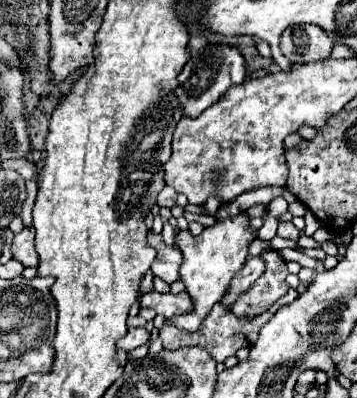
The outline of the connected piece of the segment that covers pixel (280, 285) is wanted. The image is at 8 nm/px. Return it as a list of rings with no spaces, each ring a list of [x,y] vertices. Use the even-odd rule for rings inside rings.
[[[269,249],[262,253],[262,259],[266,261],[266,271],[256,283],[248,289],[248,293],[240,295],[238,301],[232,303],[232,313],[240,319],[250,319],[266,311],[274,301],[278,301],[282,295],[286,295],[286,263],[276,253],[276,250]]]

